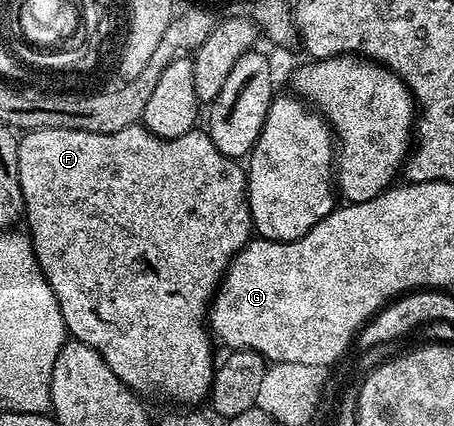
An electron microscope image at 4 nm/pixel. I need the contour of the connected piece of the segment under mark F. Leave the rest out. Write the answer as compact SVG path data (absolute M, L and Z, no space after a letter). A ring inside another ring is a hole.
M135 125L122 129L120 132L114 133L92 133L82 132L76 129L60 129L60 128L36 128L27 130L18 141L18 172L20 173L20 189L24 197L24 223L30 226L28 230L28 238L34 244L34 256L38 258L40 269L44 273L44 277L50 282L50 288L54 290L56 301L60 305L60 313L64 317L64 325L67 332L73 338L79 339L84 345L92 345L92 349L96 349L96 353L100 355L102 360L108 365L108 369L112 369L112 373L116 373L116 377L120 377L120 381L131 391L139 396L146 397L150 395L163 395L166 399L171 399L171 404L186 405L182 403L194 403L190 405L198 405L198 402L205 400L210 394L210 385L214 381L214 372L216 370L216 358L214 359L214 347L211 332L208 330L208 304L213 300L215 291L218 290L218 284L222 281L222 276L226 274L227 267L230 266L230 260L237 257L242 248L250 242L252 238L252 224L250 222L250 202L246 196L246 173L243 164L237 159L230 159L224 153L220 153L216 149L216 145L210 140L209 134L205 130L195 129L184 133L180 137L172 137L171 139L161 139L156 137L145 125Z

